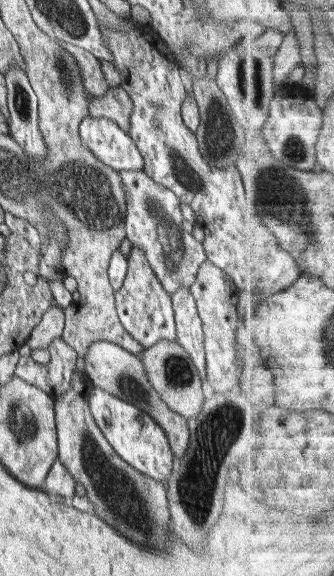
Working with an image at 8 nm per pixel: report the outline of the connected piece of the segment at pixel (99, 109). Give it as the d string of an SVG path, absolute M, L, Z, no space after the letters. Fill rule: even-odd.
M110 87L104 97L88 99L89 117L108 118L127 133L130 132L130 116L134 112L134 103L128 97L124 87Z

